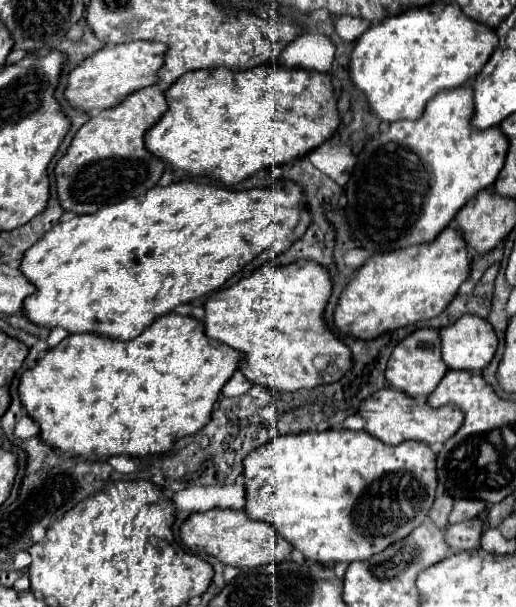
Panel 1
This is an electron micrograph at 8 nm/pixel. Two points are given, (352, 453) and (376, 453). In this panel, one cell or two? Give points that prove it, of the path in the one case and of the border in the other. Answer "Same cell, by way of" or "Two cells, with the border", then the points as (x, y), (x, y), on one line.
Same cell, by way of (375, 443)

